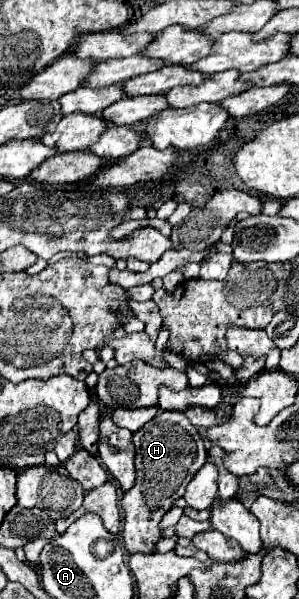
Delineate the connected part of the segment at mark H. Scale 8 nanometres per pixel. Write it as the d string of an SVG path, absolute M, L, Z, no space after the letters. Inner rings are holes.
M158 412L158 416L146 422L134 432L136 446L136 484L124 494L124 544L130 554L152 552L160 540L160 518L172 508L172 500L184 494L186 484L206 464L206 448L198 430L182 412Z

